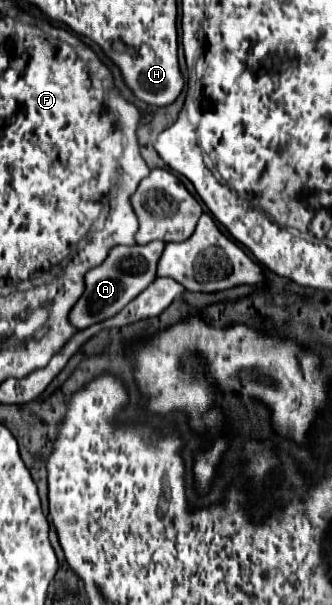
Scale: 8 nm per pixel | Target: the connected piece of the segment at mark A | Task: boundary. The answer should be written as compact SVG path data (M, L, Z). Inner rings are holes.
M153 241L147 245L133 245L133 247L113 247L107 255L107 259L89 269L85 275L85 291L79 297L79 301L73 305L71 313L69 313L69 323L75 329L87 329L89 325L101 323L109 317L113 317L115 313L119 313L131 299L135 299L157 275L157 261L163 253L165 243L163 241ZM141 259L143 259L143 271L141 271Z

